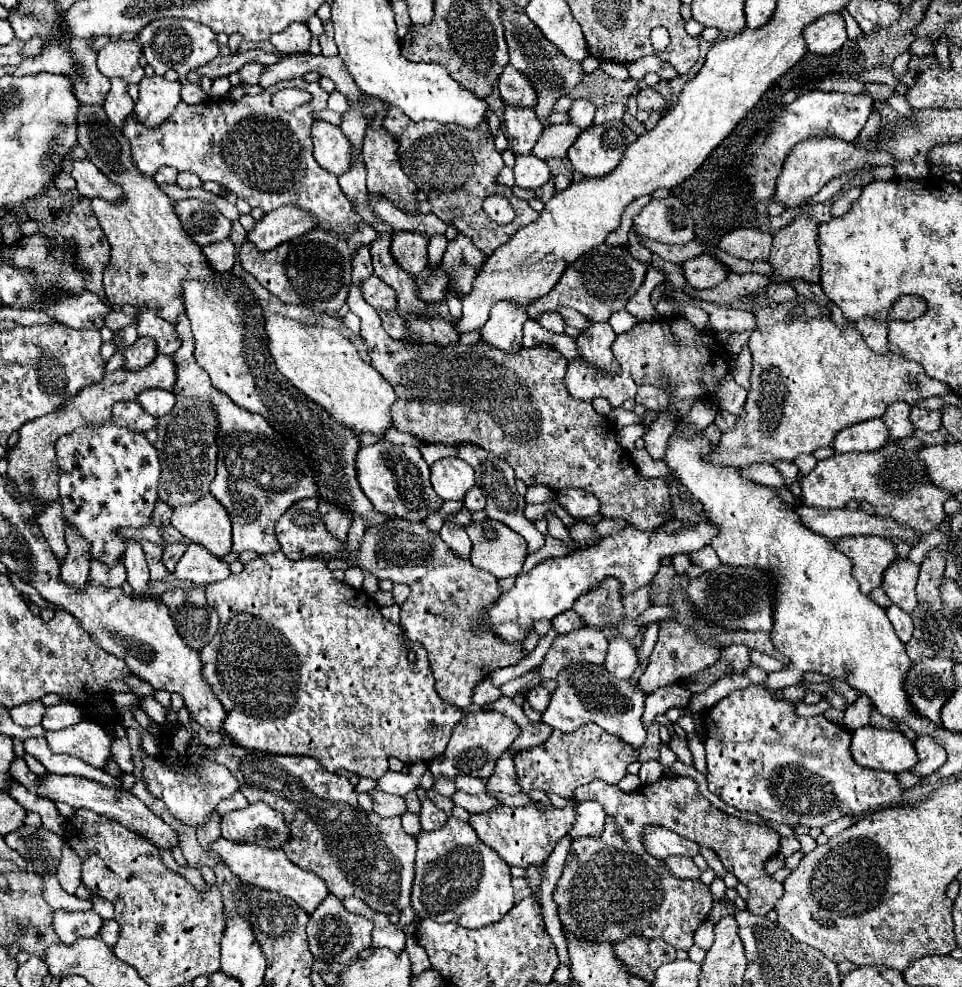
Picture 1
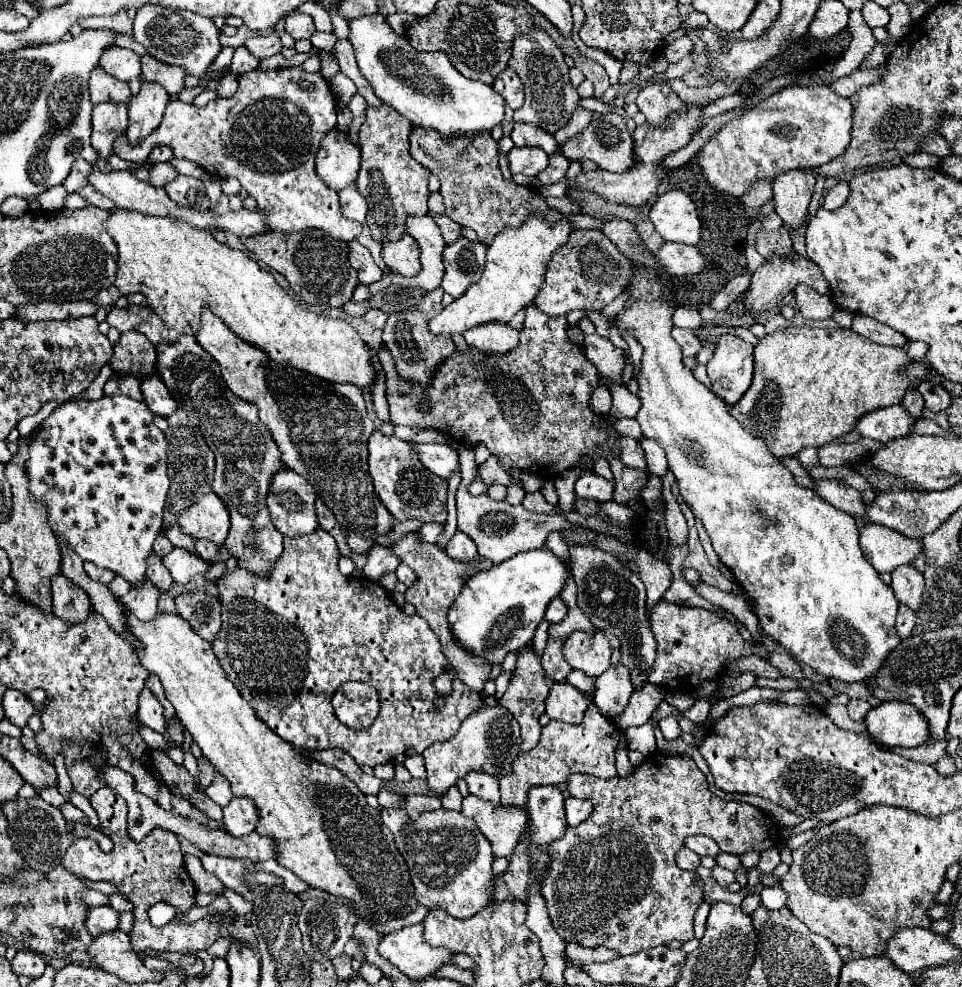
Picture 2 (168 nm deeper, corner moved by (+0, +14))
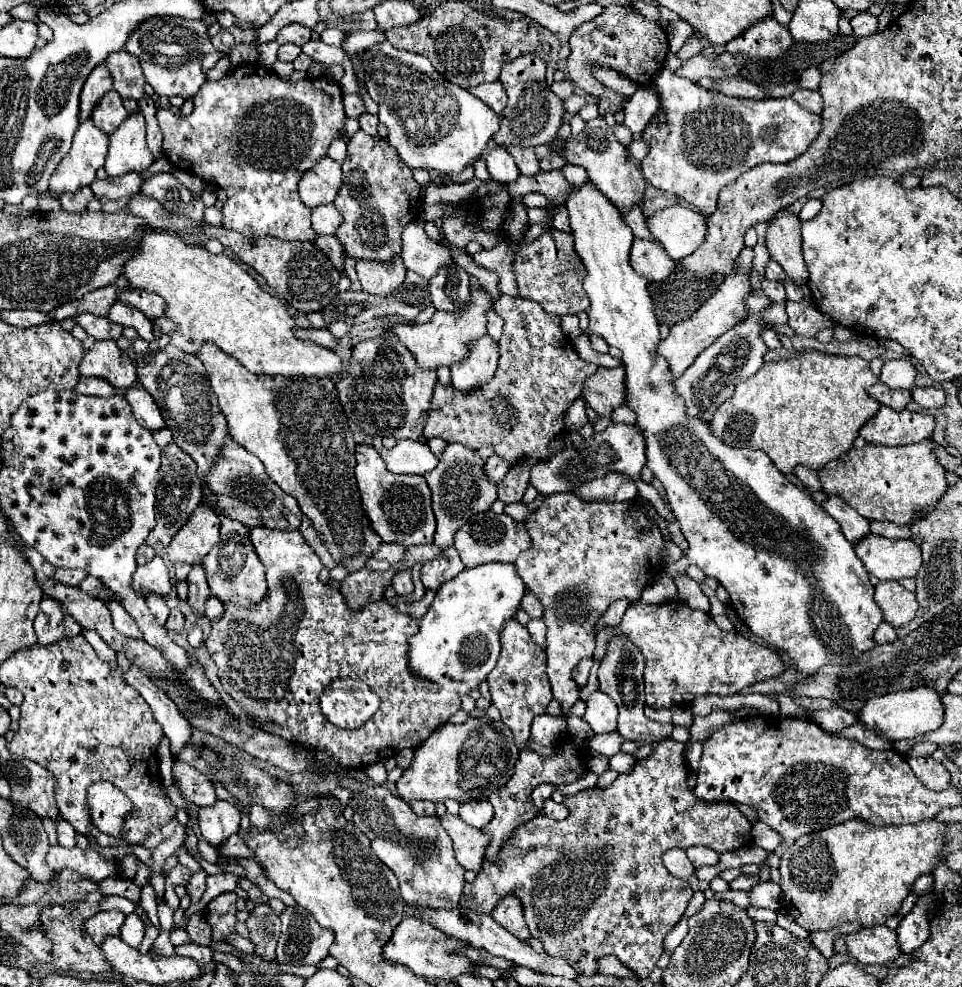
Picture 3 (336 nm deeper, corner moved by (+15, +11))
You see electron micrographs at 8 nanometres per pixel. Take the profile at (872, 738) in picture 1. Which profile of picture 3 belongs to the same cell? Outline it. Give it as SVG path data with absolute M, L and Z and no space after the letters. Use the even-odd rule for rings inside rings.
M924 685L924 687L902 689L880 697L872 697L864 705L860 719L868 729L874 729L878 735L890 741L900 741L900 739L910 739L910 737L934 731L936 727L940 727L942 717L944 717L942 693L938 693L932 685Z

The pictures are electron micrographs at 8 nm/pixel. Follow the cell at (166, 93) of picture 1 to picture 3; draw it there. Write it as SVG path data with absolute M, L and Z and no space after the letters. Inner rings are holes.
M128 115L128 121L110 135L110 149L106 157L106 173L110 177L126 175L130 171L144 171L154 163L154 155L146 145L144 115Z

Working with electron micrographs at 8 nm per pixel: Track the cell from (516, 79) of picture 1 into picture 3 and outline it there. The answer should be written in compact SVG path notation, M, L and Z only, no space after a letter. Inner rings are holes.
M500 81L494 83L480 83L472 89L468 89L474 97L478 97L480 101L484 101L494 113L500 113L506 107L506 91L502 87Z

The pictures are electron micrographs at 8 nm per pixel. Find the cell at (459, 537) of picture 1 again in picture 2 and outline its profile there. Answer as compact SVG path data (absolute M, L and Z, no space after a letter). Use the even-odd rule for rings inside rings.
M461 530L455 532L455 536L447 542L445 546L445 552L451 556L451 558L457 558L457 560L471 560L477 556L477 550L475 550L475 542Z

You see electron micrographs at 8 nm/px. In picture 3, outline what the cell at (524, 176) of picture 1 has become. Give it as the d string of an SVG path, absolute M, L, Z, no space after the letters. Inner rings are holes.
M494 147L486 155L486 167L488 167L490 177L498 183L514 183L520 175L512 155L504 147Z

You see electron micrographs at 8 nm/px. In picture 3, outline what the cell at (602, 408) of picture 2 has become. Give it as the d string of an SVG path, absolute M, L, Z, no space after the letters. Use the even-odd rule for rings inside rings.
M576 399L572 403L572 407L566 411L564 415L564 427L566 431L578 431L582 425L588 423L588 417L586 417L586 407L584 407L584 399Z

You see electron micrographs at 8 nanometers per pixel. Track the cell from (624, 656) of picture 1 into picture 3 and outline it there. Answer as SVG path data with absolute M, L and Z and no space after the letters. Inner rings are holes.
M602 691L592 693L586 705L588 705L588 709L586 709L584 719L590 723L594 733L612 733L612 731L616 731L618 709L606 693L602 693Z

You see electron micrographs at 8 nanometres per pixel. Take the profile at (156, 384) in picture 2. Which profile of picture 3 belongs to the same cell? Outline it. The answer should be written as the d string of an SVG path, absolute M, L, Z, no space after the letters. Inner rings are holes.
M142 385L130 387L126 391L126 399L128 399L132 413L140 425L144 425L146 429L152 429L152 431L160 431L166 427L164 419L160 415L160 409L156 407L154 399L148 395L148 391Z

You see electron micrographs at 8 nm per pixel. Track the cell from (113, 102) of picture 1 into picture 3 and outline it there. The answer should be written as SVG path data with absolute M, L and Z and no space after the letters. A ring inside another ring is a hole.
M84 121L72 141L72 149L54 169L48 191L76 193L96 179L98 167L104 165L108 153L108 135L100 133L92 121Z

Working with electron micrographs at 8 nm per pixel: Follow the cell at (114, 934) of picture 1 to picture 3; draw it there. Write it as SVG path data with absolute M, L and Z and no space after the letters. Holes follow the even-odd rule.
M130 913L130 915L126 915L126 921L124 921L122 931L120 931L120 937L122 937L128 945L138 947L138 945L142 943L142 939L144 939L144 929L146 929L146 925L144 925L144 921L140 919L140 915Z

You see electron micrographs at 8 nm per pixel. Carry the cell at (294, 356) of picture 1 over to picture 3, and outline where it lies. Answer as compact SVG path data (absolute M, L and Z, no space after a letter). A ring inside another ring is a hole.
M144 233L142 249L132 257L122 271L128 277L134 289L144 289L156 293L168 301L168 319L180 325L176 333L170 335L170 343L180 347L186 353L198 353L202 343L214 343L230 357L238 359L252 373L270 373L270 375L292 375L292 377L330 377L340 375L344 371L342 359L320 347L316 343L306 343L296 339L294 335L294 319L288 315L284 303L270 293L266 293L258 283L228 255L214 255L200 245L188 245L180 237L172 237L170 233Z

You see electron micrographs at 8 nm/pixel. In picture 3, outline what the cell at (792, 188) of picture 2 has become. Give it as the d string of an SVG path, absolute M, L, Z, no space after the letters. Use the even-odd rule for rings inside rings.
M778 213L770 219L770 227L766 233L766 247L770 257L780 263L786 277L796 285L808 281L808 269L802 259L802 237L800 237L800 221L792 213Z

